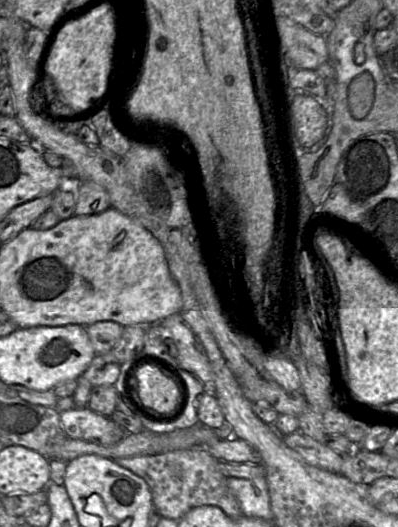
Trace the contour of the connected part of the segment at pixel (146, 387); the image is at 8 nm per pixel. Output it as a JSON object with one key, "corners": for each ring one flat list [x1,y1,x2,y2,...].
{"corners":[[154,361,143,363,136,372,140,401,157,412,169,412,181,396,179,381]]}

